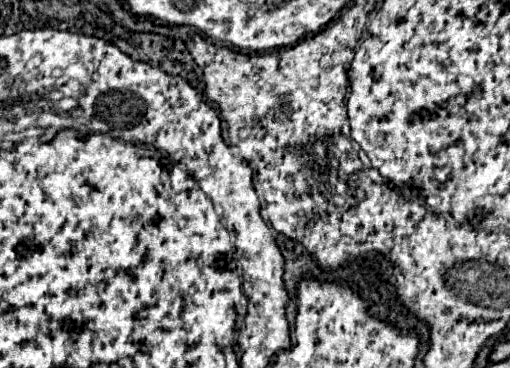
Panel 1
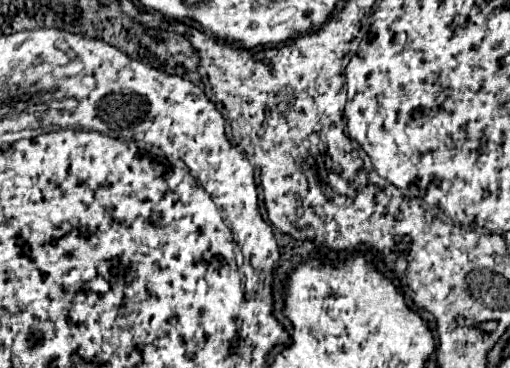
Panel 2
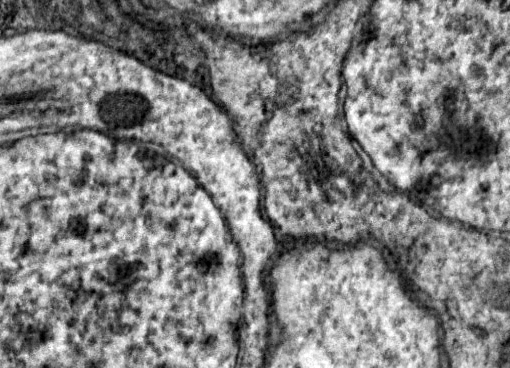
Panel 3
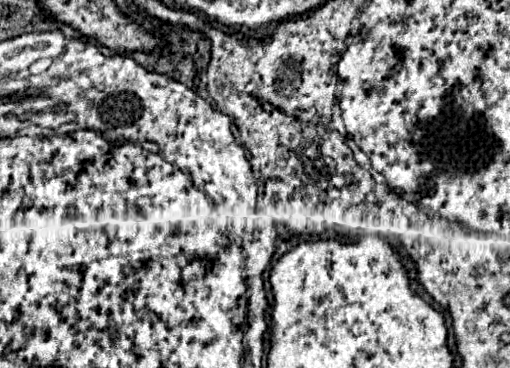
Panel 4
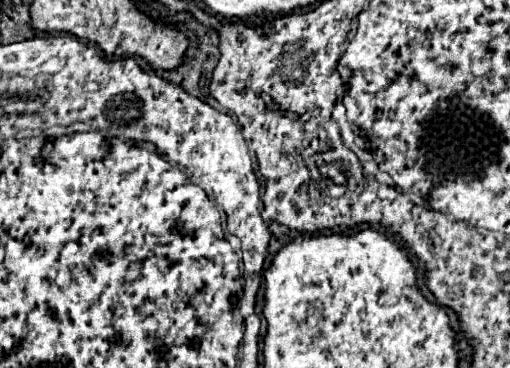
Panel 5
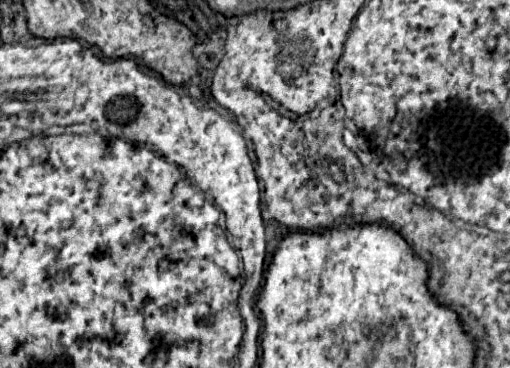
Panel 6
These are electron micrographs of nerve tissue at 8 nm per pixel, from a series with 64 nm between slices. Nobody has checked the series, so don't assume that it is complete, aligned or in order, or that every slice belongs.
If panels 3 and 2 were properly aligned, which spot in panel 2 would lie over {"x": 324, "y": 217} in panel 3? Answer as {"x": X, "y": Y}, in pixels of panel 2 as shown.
{"x": 324, "y": 217}

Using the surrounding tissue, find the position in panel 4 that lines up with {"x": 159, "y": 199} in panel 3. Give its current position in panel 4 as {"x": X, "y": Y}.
{"x": 156, "y": 199}

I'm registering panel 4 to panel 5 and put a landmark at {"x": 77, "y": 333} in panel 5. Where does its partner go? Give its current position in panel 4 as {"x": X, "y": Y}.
{"x": 80, "y": 333}

